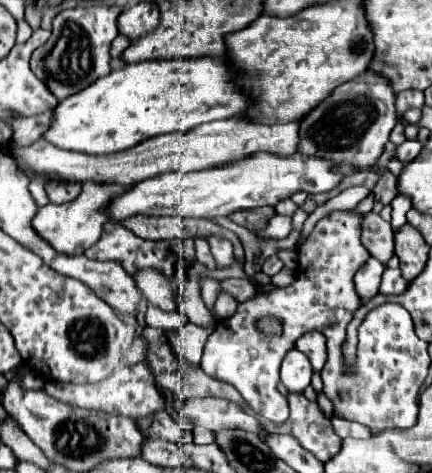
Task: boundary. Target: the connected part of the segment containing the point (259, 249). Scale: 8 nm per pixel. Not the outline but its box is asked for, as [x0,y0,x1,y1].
[211,217,299,278]

